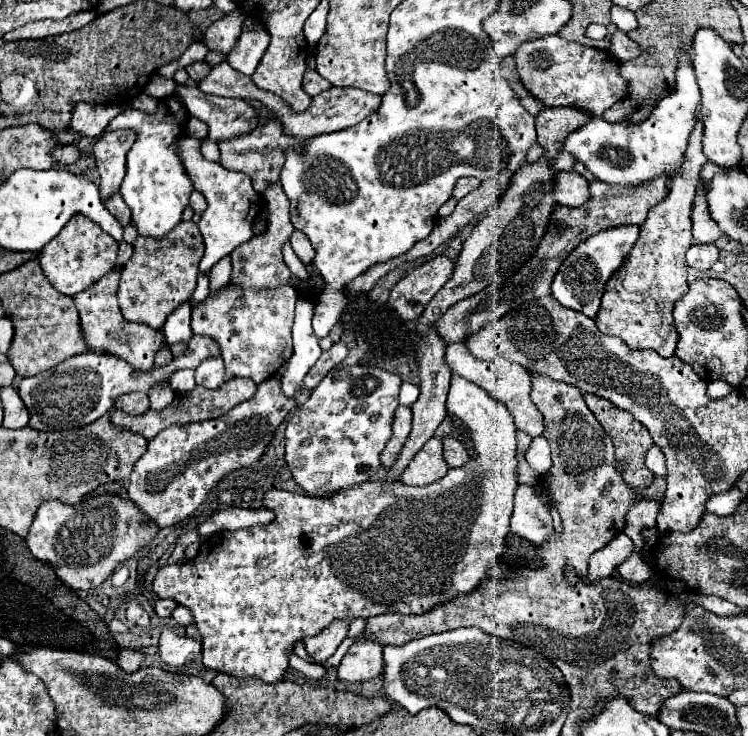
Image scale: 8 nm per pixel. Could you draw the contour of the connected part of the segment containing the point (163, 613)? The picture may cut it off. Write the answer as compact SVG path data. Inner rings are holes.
M158 599L154 611L158 617L170 617L176 607L178 607L178 603L174 599Z

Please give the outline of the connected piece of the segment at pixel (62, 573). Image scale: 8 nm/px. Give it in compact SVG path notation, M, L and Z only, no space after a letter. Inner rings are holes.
M118 495L92 497L74 507L66 507L60 501L46 501L30 525L26 545L36 559L48 563L56 571L66 587L74 591L96 589L114 573L118 563L132 557L156 537L158 529L138 529L136 521L138 513L134 513L130 499Z

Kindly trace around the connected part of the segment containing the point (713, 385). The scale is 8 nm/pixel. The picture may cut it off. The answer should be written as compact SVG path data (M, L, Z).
M710 381L708 383L708 395L714 399L722 399L732 393L732 387L726 381Z

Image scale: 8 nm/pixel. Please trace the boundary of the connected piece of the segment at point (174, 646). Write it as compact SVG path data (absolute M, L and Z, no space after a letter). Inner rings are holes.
M164 629L160 635L158 653L166 665L182 667L200 657L200 643L188 637L180 637L170 629Z

